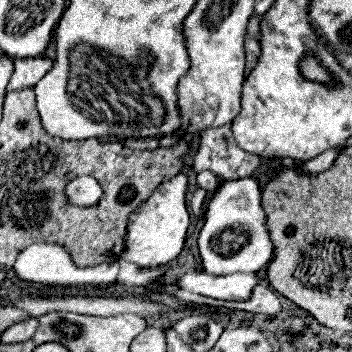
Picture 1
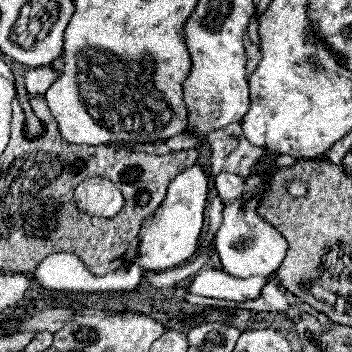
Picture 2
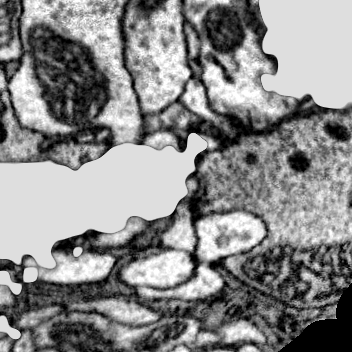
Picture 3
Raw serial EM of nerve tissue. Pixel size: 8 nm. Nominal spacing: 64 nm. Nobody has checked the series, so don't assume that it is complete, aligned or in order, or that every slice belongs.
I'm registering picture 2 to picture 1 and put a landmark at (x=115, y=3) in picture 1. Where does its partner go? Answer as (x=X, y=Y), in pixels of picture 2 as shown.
(x=122, y=7)

